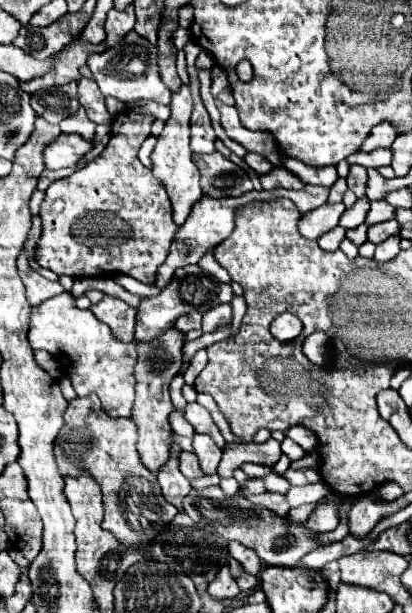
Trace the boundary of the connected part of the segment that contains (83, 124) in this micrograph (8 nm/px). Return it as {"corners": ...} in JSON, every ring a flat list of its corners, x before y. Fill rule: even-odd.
{"corners":[[82,106,78,108,78,112,70,114,68,118,64,118,60,122,60,130,66,132,66,134,78,134,78,136,82,136,86,140,94,138,94,124,88,120,88,116,86,116]]}

